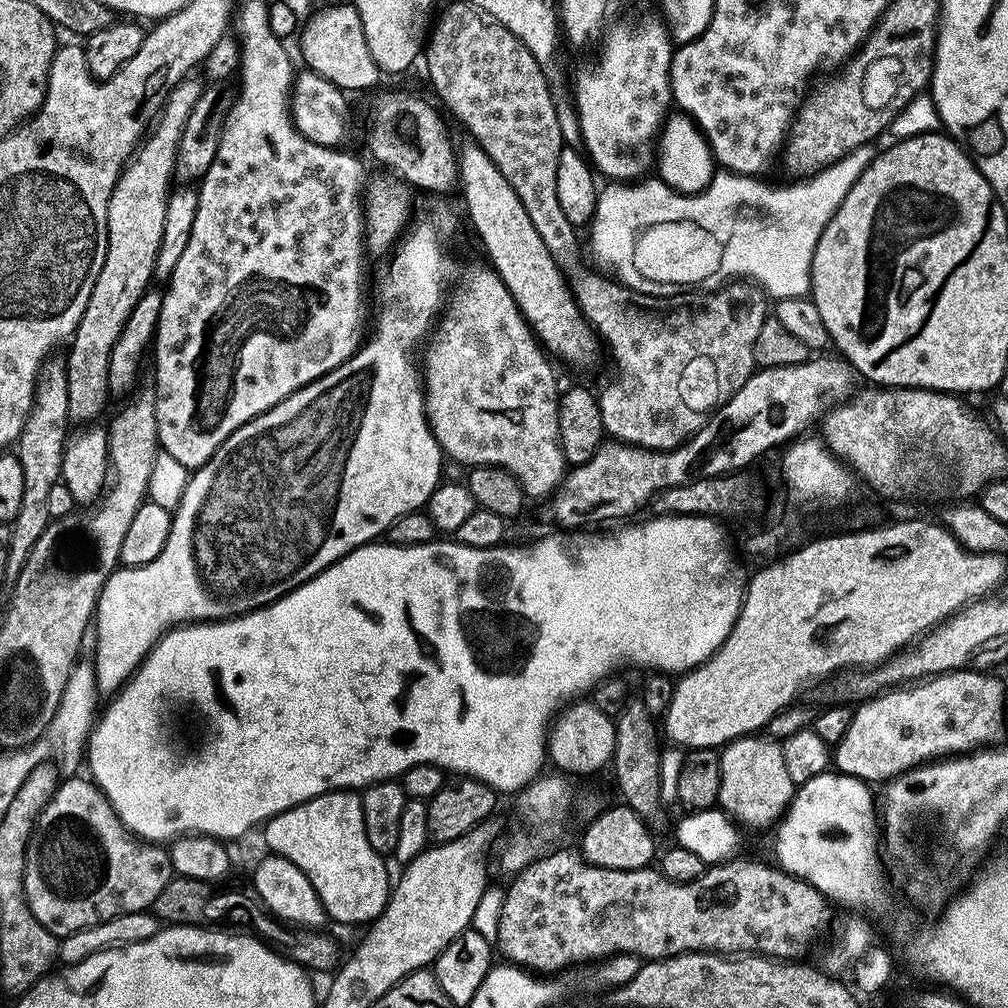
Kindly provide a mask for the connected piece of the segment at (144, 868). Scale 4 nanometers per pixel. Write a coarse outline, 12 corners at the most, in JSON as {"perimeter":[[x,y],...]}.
{"perimeter":[[65,779],[24,863],[57,938],[143,912],[169,849],[124,827],[89,779]]}

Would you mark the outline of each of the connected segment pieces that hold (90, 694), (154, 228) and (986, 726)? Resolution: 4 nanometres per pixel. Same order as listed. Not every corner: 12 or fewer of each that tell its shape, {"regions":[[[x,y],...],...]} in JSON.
{"regions":[[[77,661],[30,764],[75,775],[97,713],[95,665]],[[200,86],[169,95],[107,206],[108,253],[68,352],[69,421],[104,412],[110,354],[153,283]],[[929,676],[855,705],[835,771],[887,782],[992,746],[1004,684]]]}

